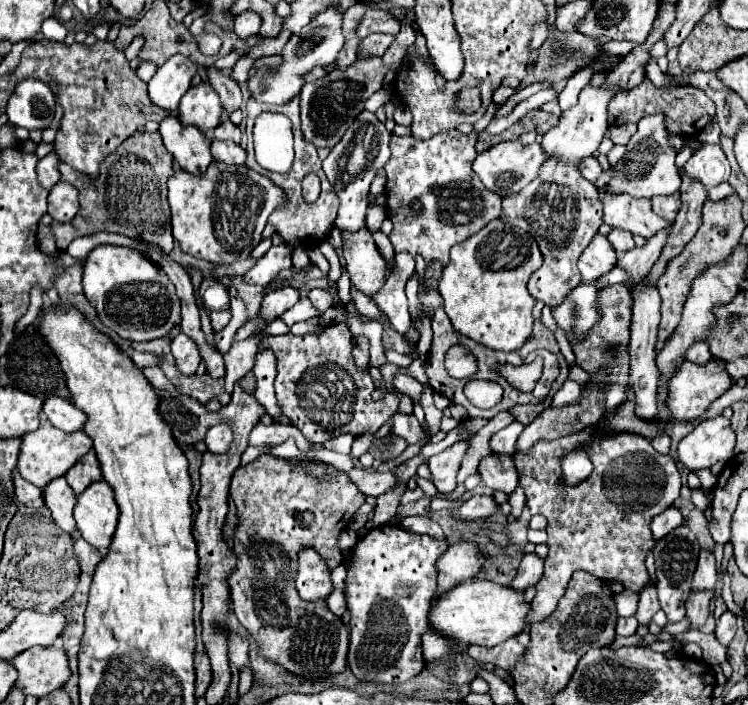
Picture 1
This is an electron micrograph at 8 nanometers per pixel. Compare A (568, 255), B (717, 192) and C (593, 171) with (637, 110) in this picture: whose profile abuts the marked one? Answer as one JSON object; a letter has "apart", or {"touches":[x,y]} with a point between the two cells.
{"A":{"touches":[607,109]},"B":"apart","C":"apart"}

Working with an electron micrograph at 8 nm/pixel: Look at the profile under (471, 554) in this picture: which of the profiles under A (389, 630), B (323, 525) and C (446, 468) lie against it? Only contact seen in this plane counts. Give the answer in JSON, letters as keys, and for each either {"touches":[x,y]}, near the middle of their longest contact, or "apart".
{"A":{"touches":[437,571]},"B":"apart","C":"apart"}

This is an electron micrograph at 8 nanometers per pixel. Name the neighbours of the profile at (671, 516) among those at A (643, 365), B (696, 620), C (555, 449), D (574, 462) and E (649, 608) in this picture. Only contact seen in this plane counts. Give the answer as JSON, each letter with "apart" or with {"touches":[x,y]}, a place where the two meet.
{"A":"apart","B":"apart","C":{"touches":[652,520]},"D":"apart","E":"apart"}

